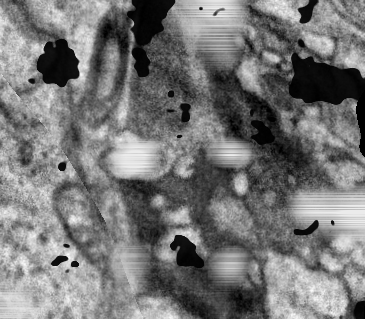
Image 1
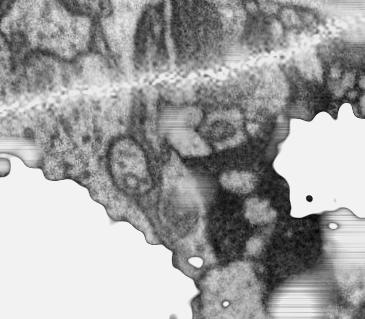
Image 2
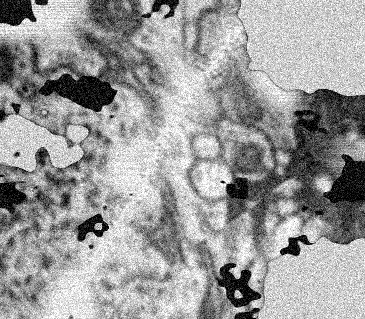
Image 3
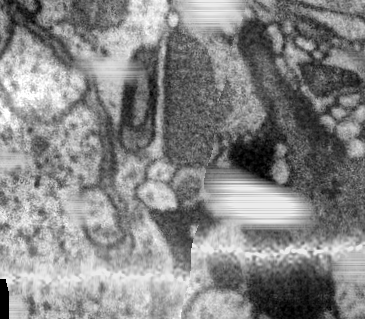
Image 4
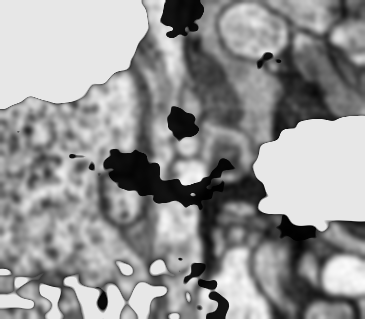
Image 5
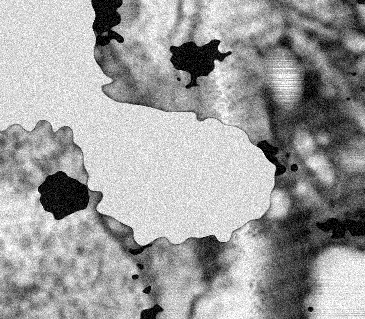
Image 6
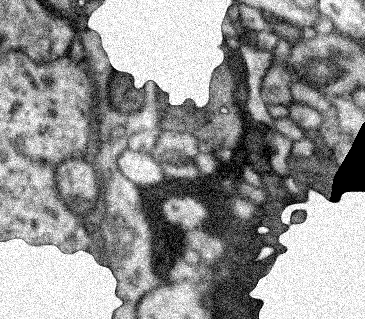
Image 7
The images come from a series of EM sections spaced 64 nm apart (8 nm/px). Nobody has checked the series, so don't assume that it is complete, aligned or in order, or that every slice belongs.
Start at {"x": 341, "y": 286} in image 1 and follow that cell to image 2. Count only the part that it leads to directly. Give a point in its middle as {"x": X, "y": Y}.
{"x": 360, "y": 277}

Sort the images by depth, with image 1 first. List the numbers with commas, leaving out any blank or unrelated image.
1, 4, 2, 7, 6, 3, 5

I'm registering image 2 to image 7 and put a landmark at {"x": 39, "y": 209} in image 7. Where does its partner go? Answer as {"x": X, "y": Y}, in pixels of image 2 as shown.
{"x": 99, "y": 195}

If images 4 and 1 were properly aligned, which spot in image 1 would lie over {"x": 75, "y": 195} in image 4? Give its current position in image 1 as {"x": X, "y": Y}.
{"x": 59, "y": 193}

